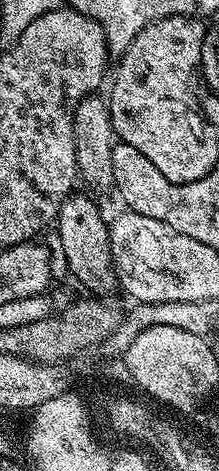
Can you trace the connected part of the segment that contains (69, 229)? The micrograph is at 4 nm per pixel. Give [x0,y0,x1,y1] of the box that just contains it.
[55,194,119,298]

